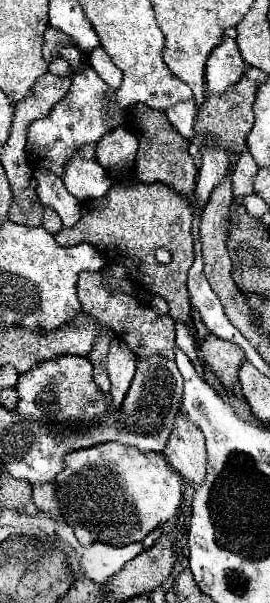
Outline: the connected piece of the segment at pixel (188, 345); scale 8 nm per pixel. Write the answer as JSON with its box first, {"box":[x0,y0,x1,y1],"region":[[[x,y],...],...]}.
{"box":[176,324,204,378],"region":[[[176,324],[176,346],[182,348],[188,354],[188,358],[192,360],[196,372],[204,378],[204,364],[202,364],[202,360],[198,356],[198,348],[194,344],[194,336],[190,334],[190,330],[188,330],[186,324]]]}

